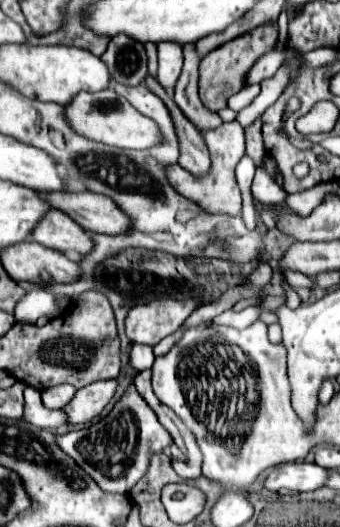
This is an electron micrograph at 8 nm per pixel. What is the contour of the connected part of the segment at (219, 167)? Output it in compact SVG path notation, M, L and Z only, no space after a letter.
M230 121L224 123L216 129L210 129L204 133L204 141L210 149L210 157L212 157L212 173L208 177L194 177L188 171L184 171L180 165L172 165L166 169L170 183L174 185L174 189L194 201L200 201L200 207L206 213L228 213L228 215L240 215L242 209L242 197L240 197L240 189L234 177L234 167L238 165L238 161L246 155L246 133L242 129L242 125L238 121Z

